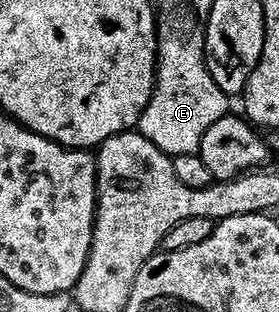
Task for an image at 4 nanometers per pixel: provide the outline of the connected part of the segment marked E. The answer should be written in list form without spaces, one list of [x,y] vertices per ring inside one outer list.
[[[161,18],[156,24],[156,80],[152,82],[150,101],[138,120],[142,137],[154,141],[169,157],[195,155],[200,149],[202,133],[229,114],[228,103],[230,97],[214,85],[214,77],[206,69],[203,42],[192,43],[191,21]]]

